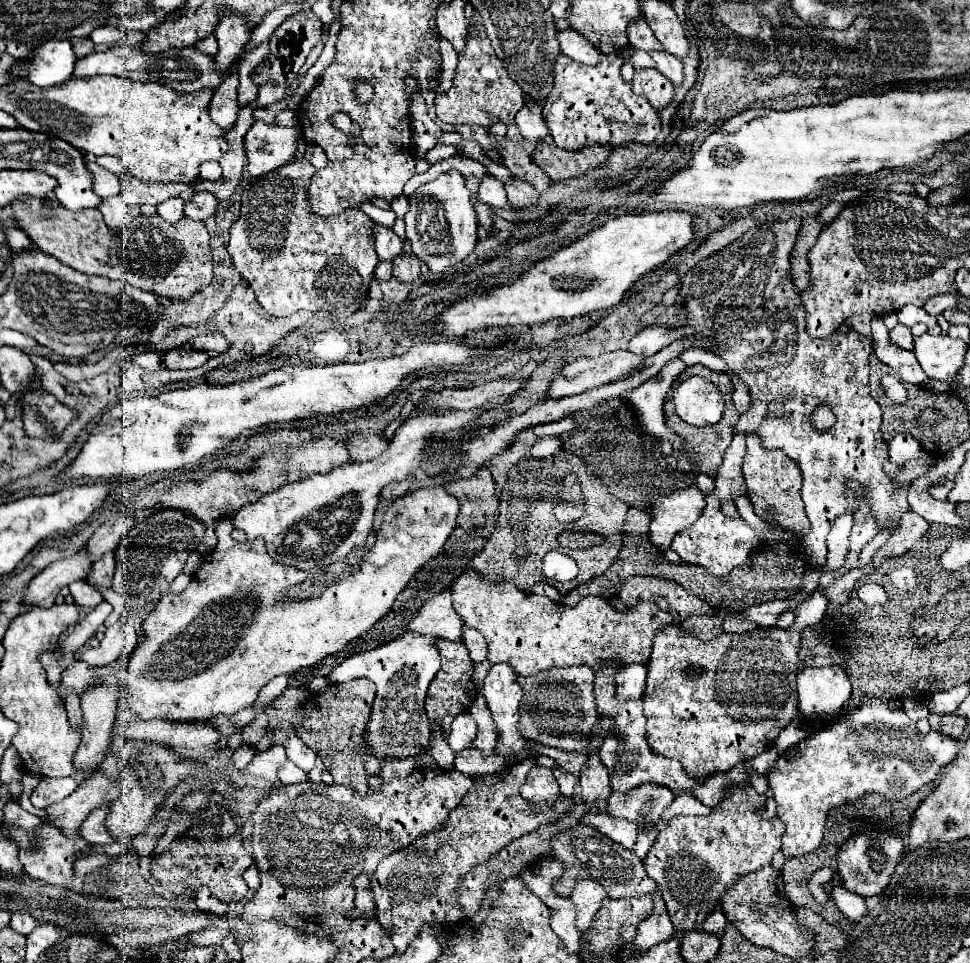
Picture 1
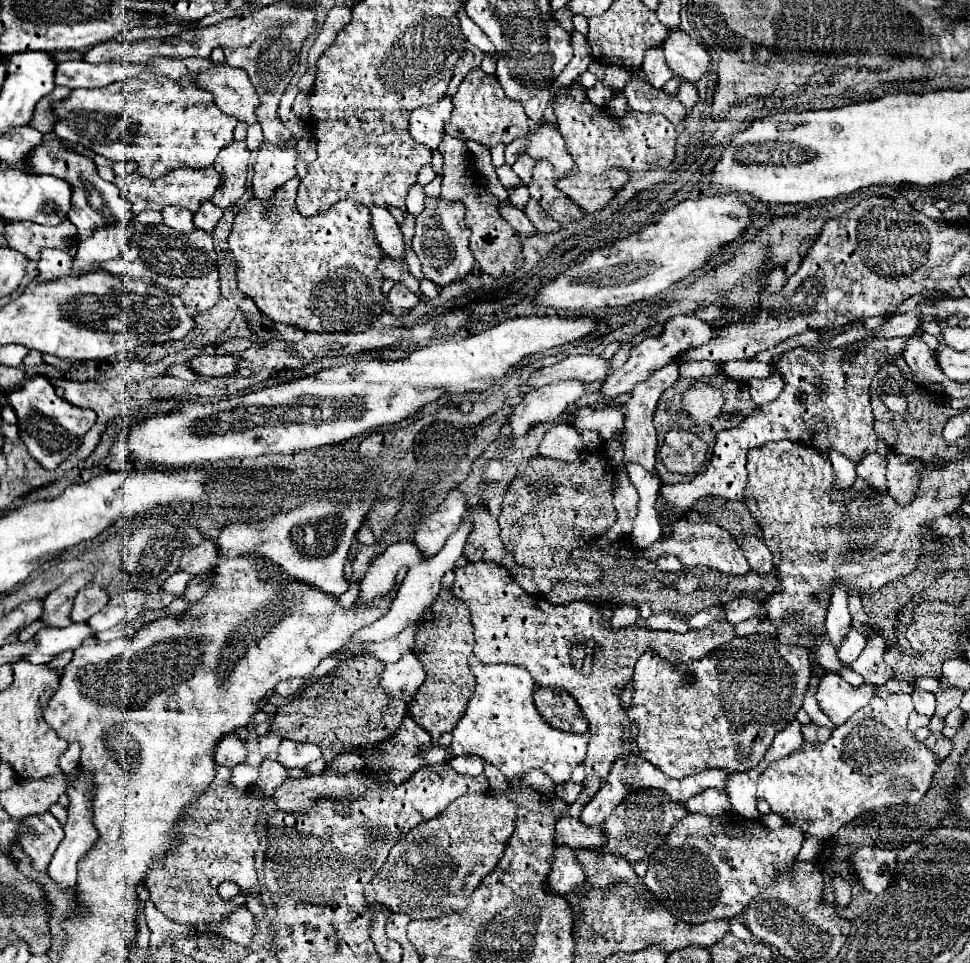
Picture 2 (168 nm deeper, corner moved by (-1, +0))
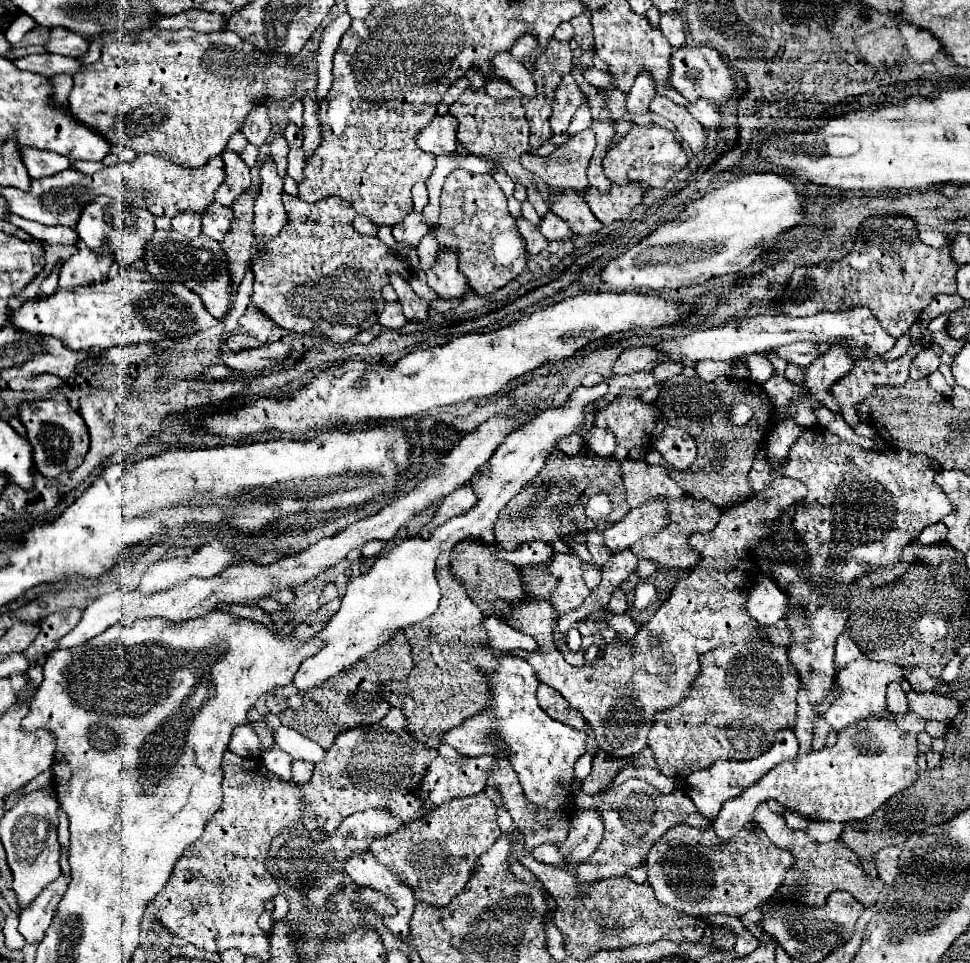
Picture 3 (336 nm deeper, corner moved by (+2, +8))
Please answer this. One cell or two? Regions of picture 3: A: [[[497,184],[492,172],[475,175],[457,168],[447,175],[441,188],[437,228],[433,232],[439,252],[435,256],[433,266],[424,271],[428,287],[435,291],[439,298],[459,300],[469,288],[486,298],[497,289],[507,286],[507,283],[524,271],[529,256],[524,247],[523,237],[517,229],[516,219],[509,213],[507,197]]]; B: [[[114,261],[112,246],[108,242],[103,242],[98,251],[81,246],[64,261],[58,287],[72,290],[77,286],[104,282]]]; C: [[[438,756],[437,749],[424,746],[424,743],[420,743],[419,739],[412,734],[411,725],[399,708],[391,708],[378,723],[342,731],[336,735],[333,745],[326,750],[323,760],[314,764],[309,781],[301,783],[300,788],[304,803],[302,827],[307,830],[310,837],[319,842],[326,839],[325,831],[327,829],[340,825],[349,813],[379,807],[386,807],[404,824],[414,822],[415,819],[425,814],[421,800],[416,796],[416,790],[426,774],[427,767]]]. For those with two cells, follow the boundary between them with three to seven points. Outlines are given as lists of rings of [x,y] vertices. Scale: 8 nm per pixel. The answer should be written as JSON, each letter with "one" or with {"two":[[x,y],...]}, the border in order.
{"A":{"two":[[439,250],[452,249],[455,252],[459,272],[466,279],[470,287]]},"B":"one","C":"one"}

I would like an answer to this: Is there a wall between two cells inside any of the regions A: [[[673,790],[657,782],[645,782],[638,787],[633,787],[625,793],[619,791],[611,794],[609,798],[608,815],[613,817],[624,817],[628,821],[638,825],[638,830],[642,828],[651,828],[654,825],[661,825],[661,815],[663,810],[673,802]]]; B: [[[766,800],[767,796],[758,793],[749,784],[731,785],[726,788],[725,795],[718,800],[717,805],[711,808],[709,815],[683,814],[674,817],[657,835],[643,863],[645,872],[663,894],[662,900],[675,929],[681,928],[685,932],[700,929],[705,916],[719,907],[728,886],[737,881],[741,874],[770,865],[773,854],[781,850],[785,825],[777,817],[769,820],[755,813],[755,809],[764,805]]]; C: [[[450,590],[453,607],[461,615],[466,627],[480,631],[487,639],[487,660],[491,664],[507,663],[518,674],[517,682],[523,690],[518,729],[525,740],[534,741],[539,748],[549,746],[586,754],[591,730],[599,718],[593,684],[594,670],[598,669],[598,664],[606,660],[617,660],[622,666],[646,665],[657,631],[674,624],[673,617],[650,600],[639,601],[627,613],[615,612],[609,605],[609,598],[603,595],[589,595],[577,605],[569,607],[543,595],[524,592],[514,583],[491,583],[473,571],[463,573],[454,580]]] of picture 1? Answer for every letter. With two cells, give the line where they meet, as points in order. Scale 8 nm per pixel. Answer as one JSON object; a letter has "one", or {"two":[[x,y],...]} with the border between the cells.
{"A":"one","B":"one","C":{"two":[[593,670],[587,664],[554,665],[526,676],[518,675]]}}

